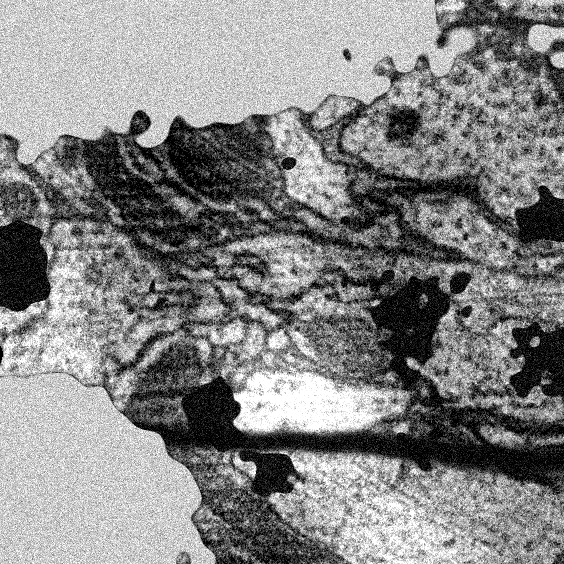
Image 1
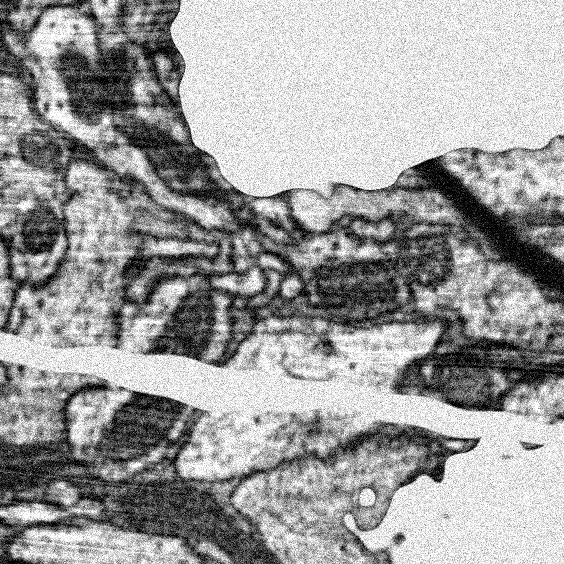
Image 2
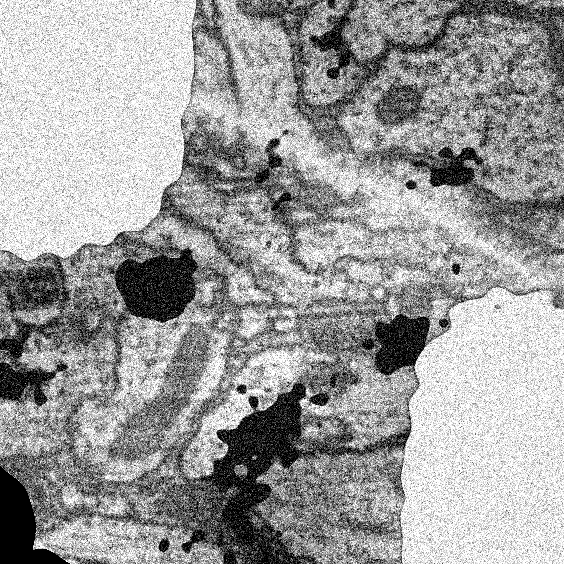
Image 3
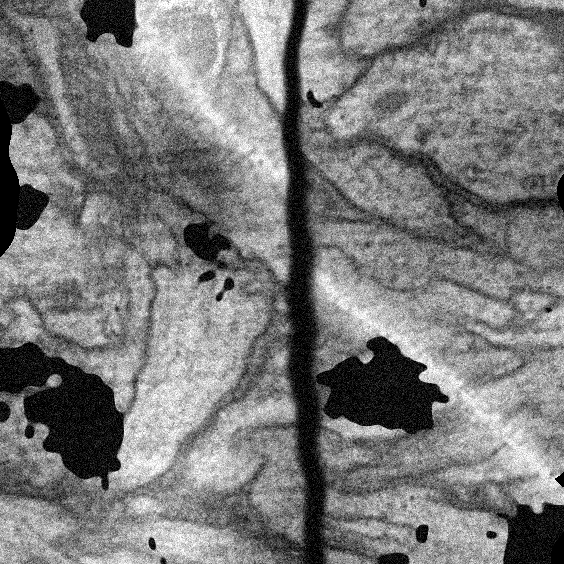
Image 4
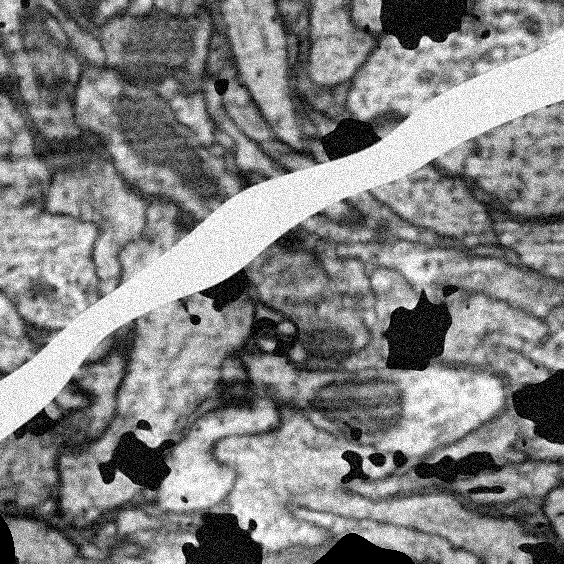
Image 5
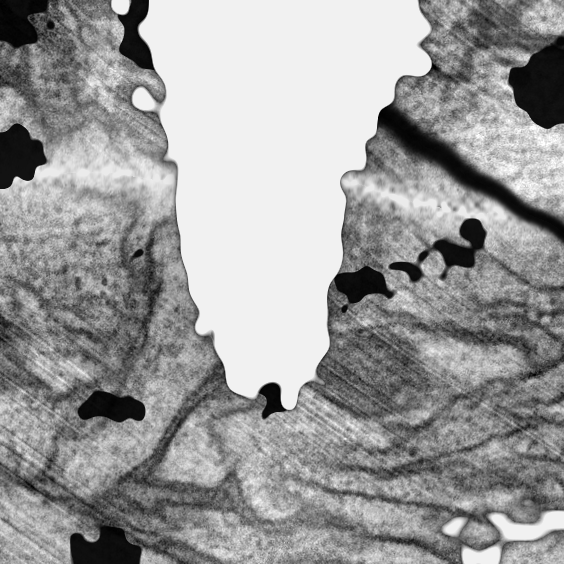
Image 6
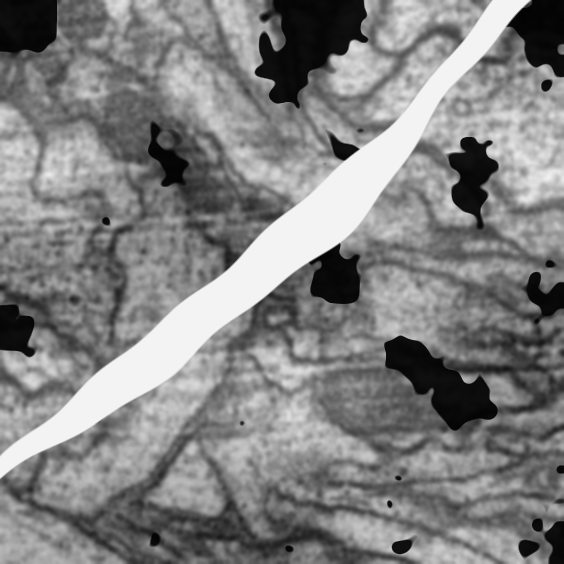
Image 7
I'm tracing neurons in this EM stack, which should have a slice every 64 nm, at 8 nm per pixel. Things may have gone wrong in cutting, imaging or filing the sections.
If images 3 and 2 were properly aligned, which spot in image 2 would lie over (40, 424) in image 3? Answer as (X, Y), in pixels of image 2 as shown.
(30, 422)

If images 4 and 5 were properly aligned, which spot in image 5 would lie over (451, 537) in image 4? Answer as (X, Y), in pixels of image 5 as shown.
(483, 548)

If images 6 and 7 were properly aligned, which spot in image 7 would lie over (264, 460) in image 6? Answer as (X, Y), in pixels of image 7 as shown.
(262, 485)

